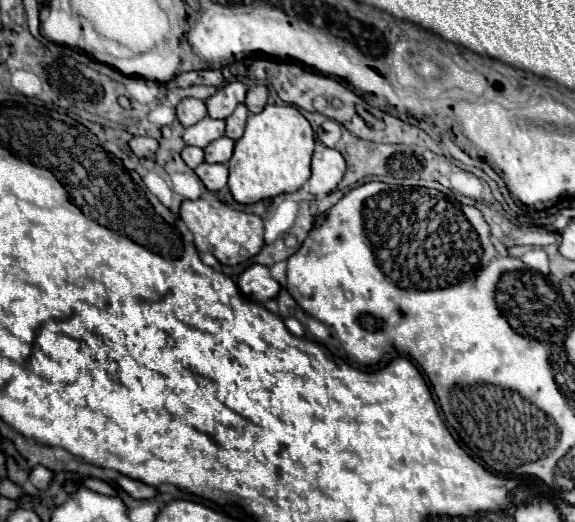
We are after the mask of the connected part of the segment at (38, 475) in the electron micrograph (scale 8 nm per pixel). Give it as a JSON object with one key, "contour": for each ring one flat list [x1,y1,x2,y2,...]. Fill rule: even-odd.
{"contour":[[35,466,35,468,31,470,31,474,29,474,29,482,31,482,35,488,39,488,39,490,45,490,45,488,49,486,51,478,53,478,53,472,47,470,45,466]]}

